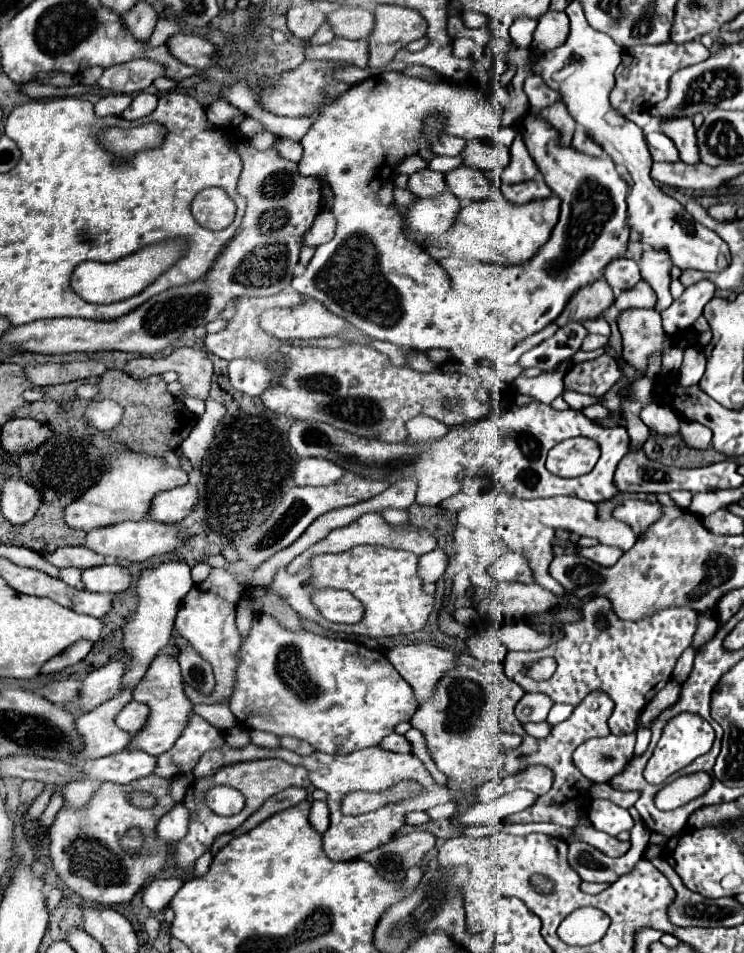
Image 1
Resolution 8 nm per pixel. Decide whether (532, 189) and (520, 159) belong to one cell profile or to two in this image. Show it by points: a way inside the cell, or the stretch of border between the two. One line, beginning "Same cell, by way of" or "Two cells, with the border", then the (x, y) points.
Two cells, with the border (503, 183), (518, 184), (519, 182), (532, 180), (532, 177), (535, 177), (539, 174)

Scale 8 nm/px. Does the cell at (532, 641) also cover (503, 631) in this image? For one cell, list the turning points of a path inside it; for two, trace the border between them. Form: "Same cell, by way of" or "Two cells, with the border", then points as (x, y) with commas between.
Same cell, by way of (517, 640)

